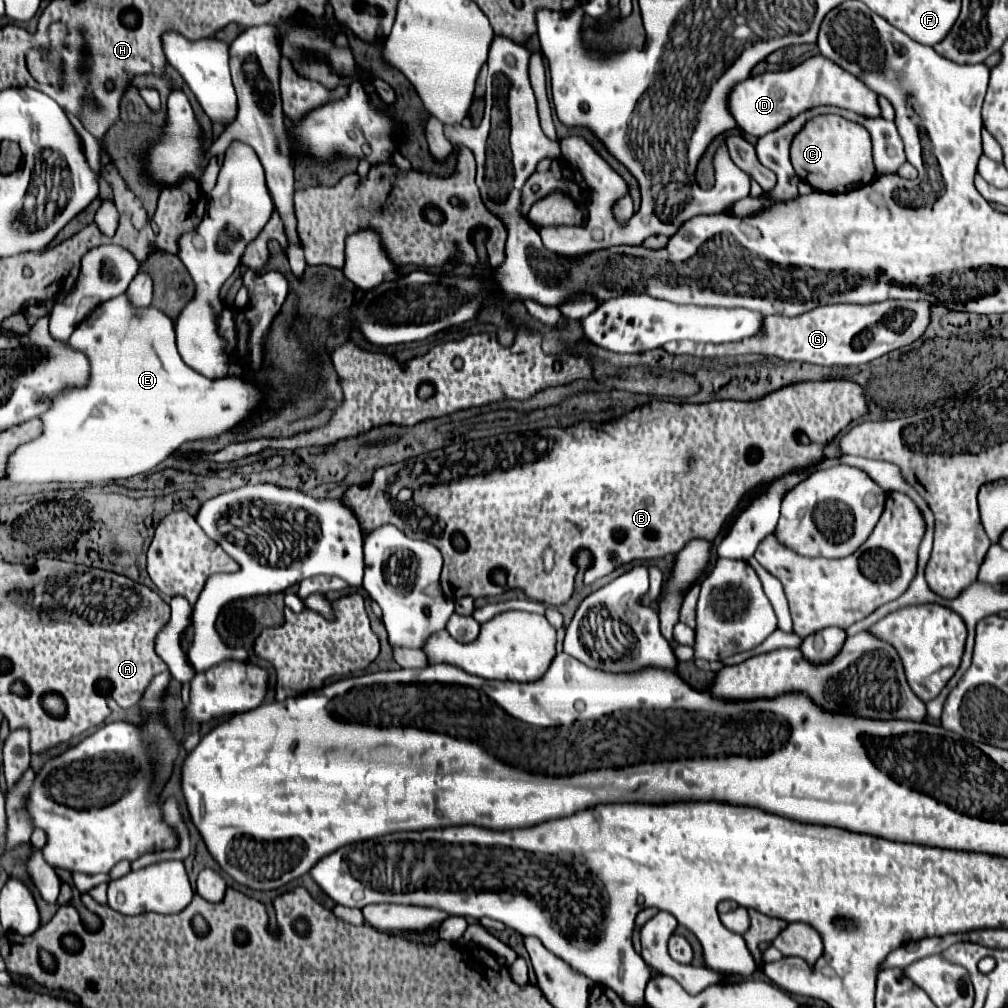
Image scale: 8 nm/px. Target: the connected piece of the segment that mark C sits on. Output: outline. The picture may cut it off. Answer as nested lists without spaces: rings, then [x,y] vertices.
[[[822,114],[808,120],[792,138],[790,160],[800,180],[822,192],[848,192],[860,188],[870,184],[876,172],[868,130],[838,114]]]

